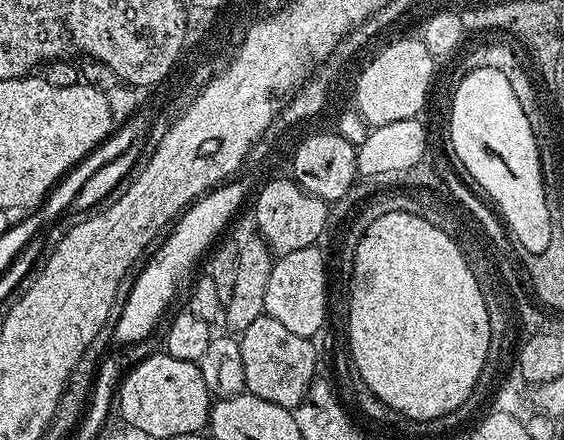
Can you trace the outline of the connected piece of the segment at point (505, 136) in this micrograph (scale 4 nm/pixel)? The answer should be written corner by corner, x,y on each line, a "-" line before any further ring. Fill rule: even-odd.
471,67
468,75
455,87
455,96
449,99
451,108
451,136
453,149
457,157
461,157
463,167
471,167
472,184
478,190
487,187
487,199
497,201
503,207
505,221
511,222
513,233
521,241
521,245
531,247
531,251
539,251
547,241
547,207
543,207
543,191
539,191
539,167
535,167
535,143
531,143
531,131
527,131
527,119
523,119
523,111
519,111
519,103
515,103
515,95
511,95
511,87
507,87
507,79
503,75
495,75
495,71
482,71
480,67

